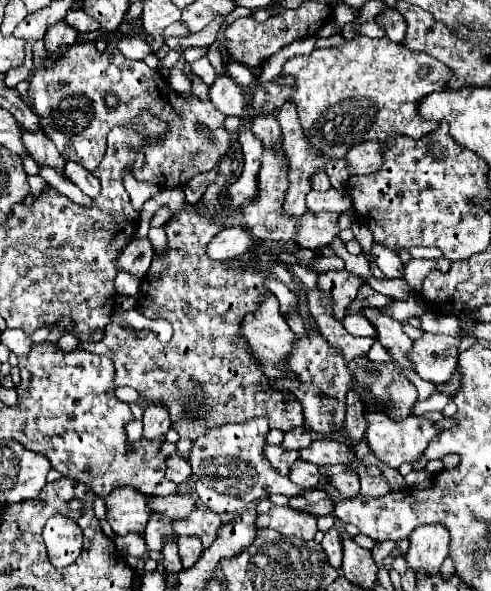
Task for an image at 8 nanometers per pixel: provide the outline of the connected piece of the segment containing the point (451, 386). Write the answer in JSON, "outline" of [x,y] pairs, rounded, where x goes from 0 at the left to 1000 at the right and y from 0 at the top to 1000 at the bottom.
{"outline":[[[929,621],[929,624],[925,624],[925,631],[921,631],[921,638],[916,638],[916,645],[888,651],[888,658],[892,658],[896,665],[904,665],[904,668],[925,672],[925,668],[929,668],[929,662],[937,658],[937,638],[941,638],[941,635],[937,635],[937,621]]]}

